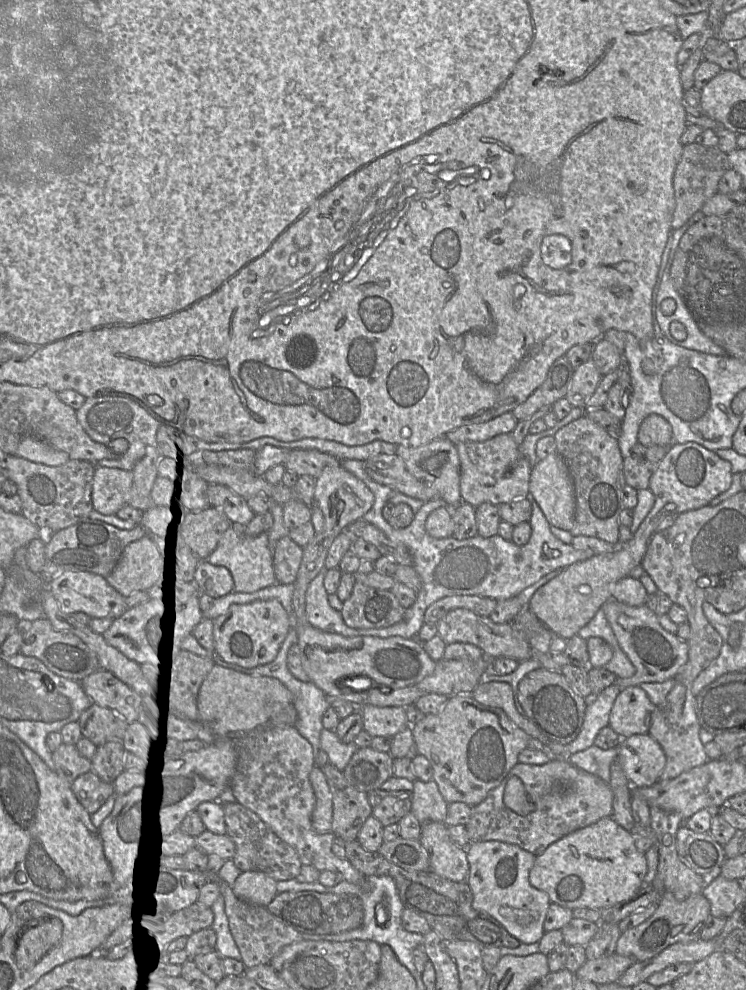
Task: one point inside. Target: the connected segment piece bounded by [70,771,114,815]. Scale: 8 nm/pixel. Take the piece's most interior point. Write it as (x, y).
(92, 793)

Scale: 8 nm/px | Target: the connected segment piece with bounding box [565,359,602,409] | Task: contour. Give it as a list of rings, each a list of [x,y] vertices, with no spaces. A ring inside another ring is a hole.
[[[591,359],[575,369],[571,386],[565,396],[572,407],[585,408],[602,379],[602,375]]]

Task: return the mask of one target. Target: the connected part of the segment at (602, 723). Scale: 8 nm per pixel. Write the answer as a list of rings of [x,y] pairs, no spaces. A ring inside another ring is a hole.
[[[614,683],[587,702],[581,731],[575,740],[566,745],[570,754],[594,745],[599,731],[609,725],[610,712],[619,692],[619,687]]]

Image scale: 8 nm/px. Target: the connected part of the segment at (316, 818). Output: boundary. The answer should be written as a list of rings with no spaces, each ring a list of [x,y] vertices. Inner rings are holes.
[[[315,765],[309,778],[315,795],[315,805],[311,815],[312,827],[317,833],[328,833],[331,831],[333,817],[331,790],[320,767]]]

